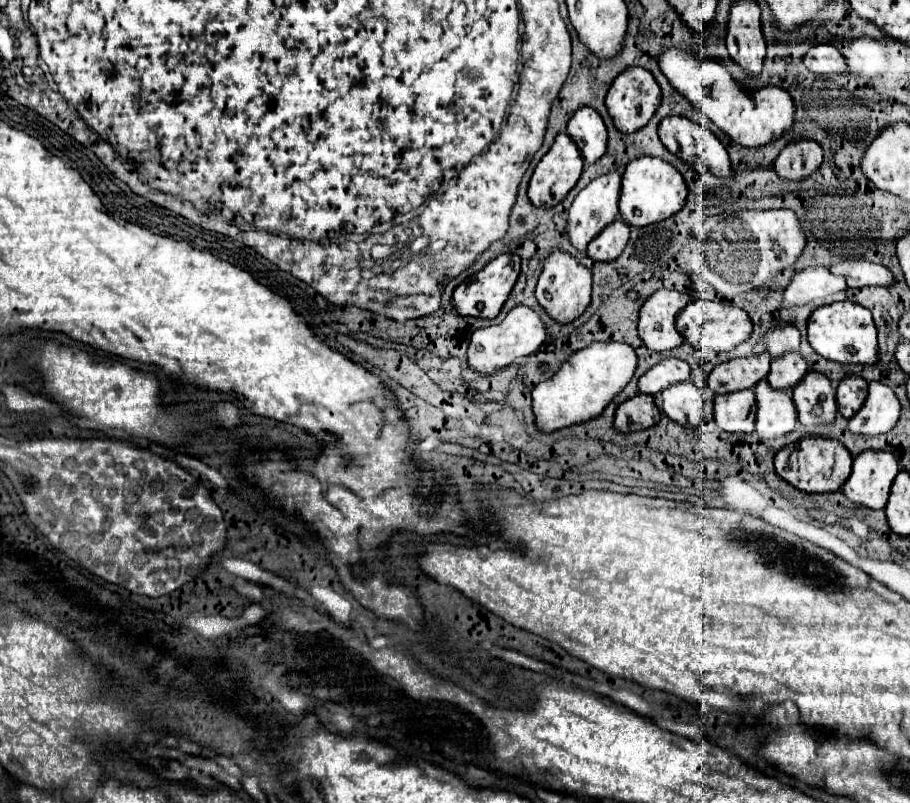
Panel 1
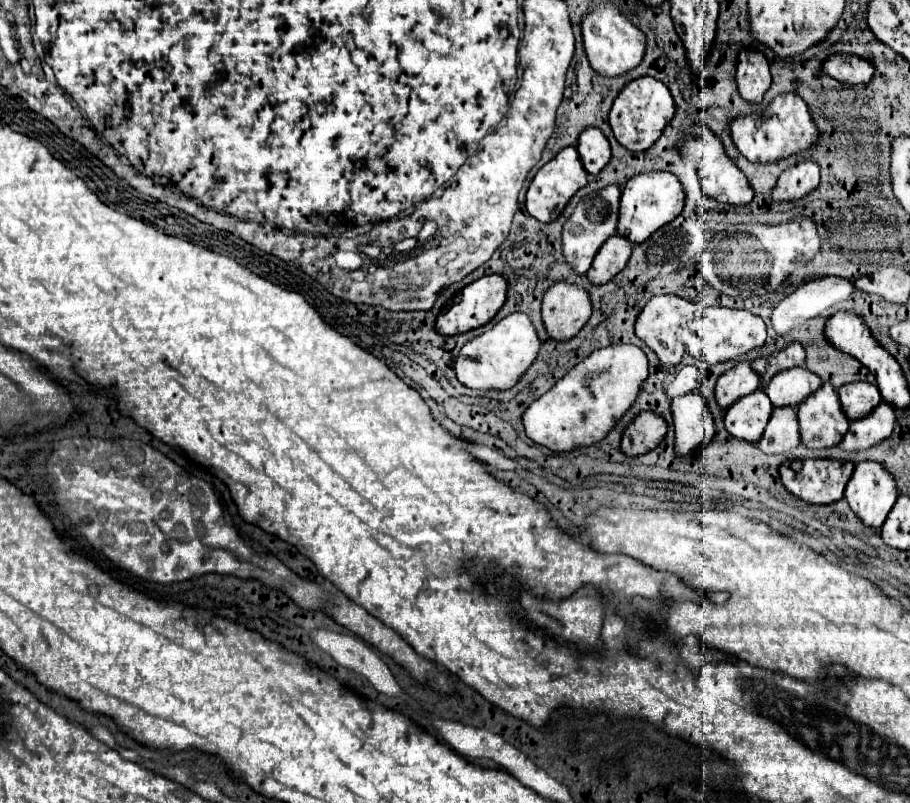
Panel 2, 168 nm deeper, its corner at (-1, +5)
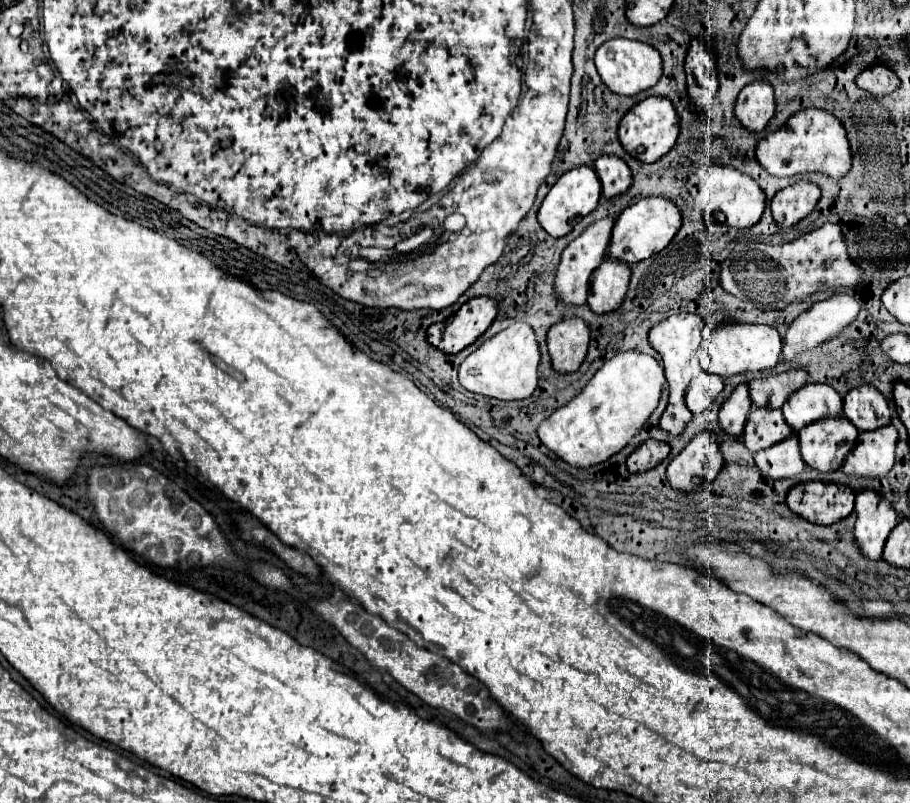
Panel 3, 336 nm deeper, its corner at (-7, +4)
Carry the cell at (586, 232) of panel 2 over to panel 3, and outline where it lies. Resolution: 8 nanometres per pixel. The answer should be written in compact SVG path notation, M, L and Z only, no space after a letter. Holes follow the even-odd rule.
M608 215L602 217L600 221L594 221L594 225L586 227L584 233L580 233L580 237L576 237L564 251L562 251L562 261L556 269L556 283L554 289L558 293L560 299L564 299L566 303L572 305L582 305L588 297L588 281L592 271L602 263L602 259L606 257L606 251L610 247L610 239L612 239L612 227L614 227L616 217Z

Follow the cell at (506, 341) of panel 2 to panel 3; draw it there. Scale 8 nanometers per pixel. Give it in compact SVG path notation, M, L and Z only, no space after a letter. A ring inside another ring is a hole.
M516 321L508 329L486 339L476 351L472 351L462 361L458 379L466 391L502 401L516 401L526 399L534 393L538 385L538 363L540 363L540 349L534 329L530 329L530 325L524 325L522 321Z

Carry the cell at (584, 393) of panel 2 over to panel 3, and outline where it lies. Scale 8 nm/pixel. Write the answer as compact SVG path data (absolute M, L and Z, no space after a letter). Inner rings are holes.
M640 351L616 353L594 373L586 387L538 425L540 441L572 467L606 461L638 433L656 409L664 385L664 371L652 355Z

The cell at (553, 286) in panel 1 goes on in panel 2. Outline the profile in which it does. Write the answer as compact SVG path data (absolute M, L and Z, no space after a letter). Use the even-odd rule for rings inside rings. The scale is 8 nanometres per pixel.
M556 282L542 300L542 320L548 336L556 342L574 338L590 318L590 298L580 286Z

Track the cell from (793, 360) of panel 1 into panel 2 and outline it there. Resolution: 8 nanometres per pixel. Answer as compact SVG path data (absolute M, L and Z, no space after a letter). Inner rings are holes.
M800 366L800 368L790 368L788 372L780 372L780 376L774 376L772 384L768 384L764 392L770 396L774 406L796 408L820 386L822 380L804 366Z

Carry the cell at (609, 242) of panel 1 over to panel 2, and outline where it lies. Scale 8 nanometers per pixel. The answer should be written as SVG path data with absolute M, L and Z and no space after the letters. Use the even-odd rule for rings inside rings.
M612 236L608 238L600 252L596 254L594 262L592 262L592 268L586 272L586 278L600 286L600 284L606 284L610 282L618 272L624 270L628 258L630 258L630 250L632 250L632 244L620 236Z

